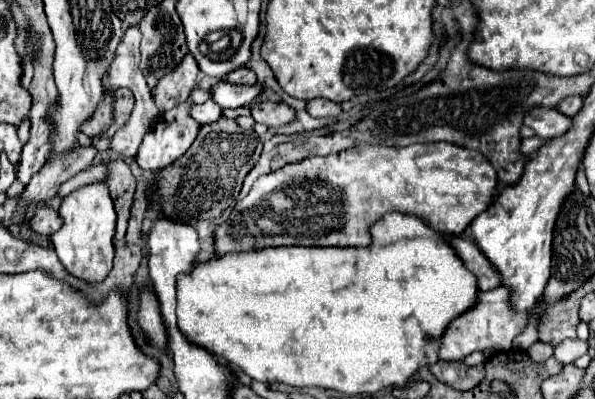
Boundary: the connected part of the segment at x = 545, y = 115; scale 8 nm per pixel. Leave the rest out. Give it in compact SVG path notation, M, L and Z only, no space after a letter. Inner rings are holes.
M533 107L525 115L523 125L531 127L535 135L541 139L553 139L557 135L563 135L563 131L567 131L571 119L561 111L557 111L555 107Z

